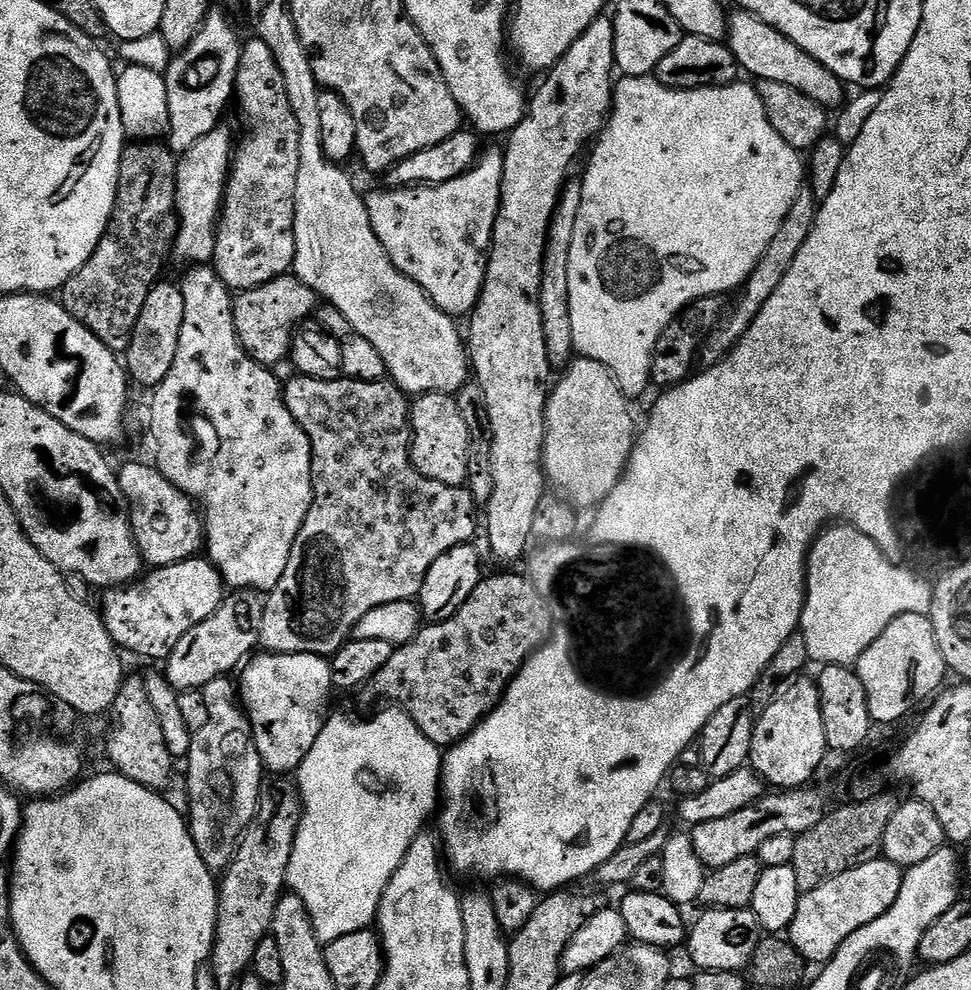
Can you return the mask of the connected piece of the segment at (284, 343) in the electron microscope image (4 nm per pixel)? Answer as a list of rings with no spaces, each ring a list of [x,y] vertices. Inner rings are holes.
[[[295,274],[279,276],[254,290],[239,293],[233,299],[234,326],[248,357],[259,364],[271,366],[274,362],[289,359],[292,351],[292,339],[297,328],[317,311],[316,291]]]

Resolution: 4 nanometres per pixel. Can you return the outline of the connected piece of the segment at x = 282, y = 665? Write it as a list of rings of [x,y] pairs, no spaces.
[[[264,652],[253,655],[239,676],[238,699],[252,723],[260,761],[269,773],[295,773],[310,754],[310,746],[314,746],[329,711],[328,699],[334,695],[331,663],[314,654]]]

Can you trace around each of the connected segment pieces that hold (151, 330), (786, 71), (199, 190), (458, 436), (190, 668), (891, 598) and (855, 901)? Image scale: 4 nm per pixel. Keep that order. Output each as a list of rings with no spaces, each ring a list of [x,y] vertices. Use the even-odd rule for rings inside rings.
[[[158,282],[146,294],[146,306],[138,314],[138,326],[134,326],[132,341],[126,353],[126,371],[133,381],[136,380],[147,390],[155,389],[162,383],[174,358],[178,355],[178,334],[182,334],[182,314],[186,314],[186,302],[179,283]]]
[[[736,10],[736,13],[733,11],[729,15],[726,43],[741,69],[745,73],[749,72],[750,75],[756,76],[757,81],[783,82],[786,86],[794,86],[794,90],[802,90],[802,94],[806,94],[806,98],[814,98],[814,102],[818,102],[820,107],[825,110],[839,109],[845,103],[846,85],[843,80],[839,80],[833,72],[826,70],[826,66],[822,66],[822,62],[810,58],[810,54],[806,54],[806,50],[802,50],[794,42],[790,42],[790,38],[782,35],[777,28],[771,28],[766,22],[762,22],[754,13]]]
[[[227,126],[210,130],[202,142],[194,142],[190,150],[186,150],[179,157],[176,166],[176,215],[178,227],[174,241],[175,259],[180,259],[184,266],[204,266],[211,261],[216,241],[216,226],[220,219],[220,206],[224,202],[224,187],[228,184],[228,173],[232,171],[234,155],[234,140],[232,132]]]
[[[426,392],[417,395],[410,404],[412,430],[412,465],[434,482],[446,482],[455,488],[467,485],[467,458],[471,436],[457,404],[457,397],[446,392]]]
[[[241,588],[225,595],[224,603],[210,618],[198,622],[174,646],[166,661],[166,675],[177,693],[203,690],[214,678],[235,673],[257,651],[264,613],[265,593]],[[237,667],[237,668],[236,668]],[[236,668],[236,669],[235,669]]]
[[[840,522],[828,526],[817,536],[808,554],[806,567],[806,591],[804,609],[800,614],[799,635],[806,642],[809,661],[817,665],[847,664],[855,665],[856,659],[902,614],[922,614],[928,616],[932,611],[932,584],[924,581],[916,572],[899,568],[892,560],[884,557],[884,552],[871,540],[867,531]]]
[[[881,858],[822,882],[822,886],[801,895],[798,910],[794,910],[794,920],[786,930],[787,941],[809,965],[827,964],[838,946],[842,946],[842,942],[846,942],[854,930],[862,930],[866,922],[882,918],[882,914],[894,906],[903,881],[902,869],[894,862]]]

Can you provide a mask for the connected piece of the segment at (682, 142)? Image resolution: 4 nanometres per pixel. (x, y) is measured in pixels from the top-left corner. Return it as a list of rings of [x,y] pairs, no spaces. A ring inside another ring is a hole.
[[[624,76],[623,79],[615,85],[612,94],[612,110],[602,129],[598,139],[595,141],[594,147],[591,149],[592,157],[588,160],[588,169],[582,175],[582,206],[578,210],[578,226],[574,226],[574,242],[570,246],[570,322],[576,327],[576,352],[583,359],[593,360],[594,362],[602,362],[602,366],[606,366],[611,370],[612,375],[616,377],[621,390],[625,396],[635,398],[643,394],[647,388],[650,388],[650,369],[652,366],[652,354],[656,351],[656,343],[658,338],[664,331],[671,326],[672,321],[696,300],[700,300],[704,296],[720,296],[733,288],[739,289],[744,281],[748,279],[748,275],[754,270],[754,266],[762,258],[762,254],[766,254],[766,246],[770,246],[770,241],[774,238],[774,234],[778,234],[778,226],[782,226],[782,222],[786,218],[786,214],[790,214],[790,206],[794,206],[794,198],[798,198],[802,185],[806,180],[806,164],[802,159],[801,153],[786,143],[778,134],[778,130],[774,130],[774,126],[770,126],[770,118],[766,118],[766,110],[762,106],[762,98],[758,98],[755,87],[750,83],[743,84],[737,82],[734,84],[723,84],[721,88],[668,88],[661,84],[659,80],[652,76]]]

